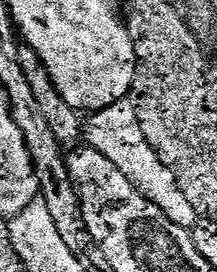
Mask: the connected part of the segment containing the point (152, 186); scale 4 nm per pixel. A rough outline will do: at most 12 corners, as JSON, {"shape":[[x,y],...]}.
{"shape":[[104,110],[83,135],[121,174],[188,230],[201,218],[175,175],[127,129],[130,111]]}

